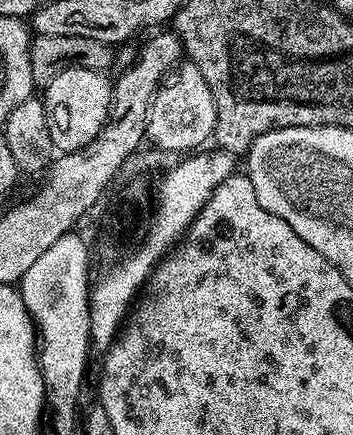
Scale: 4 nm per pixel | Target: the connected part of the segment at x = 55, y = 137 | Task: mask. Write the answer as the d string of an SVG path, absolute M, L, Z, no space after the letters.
M68 69L55 79L51 79L49 85L44 86L43 100L47 111L47 127L51 127L51 139L54 150L61 153L77 153L87 143L91 143L99 135L101 128L109 122L109 108L113 106L113 81L105 73L96 73L86 69Z

